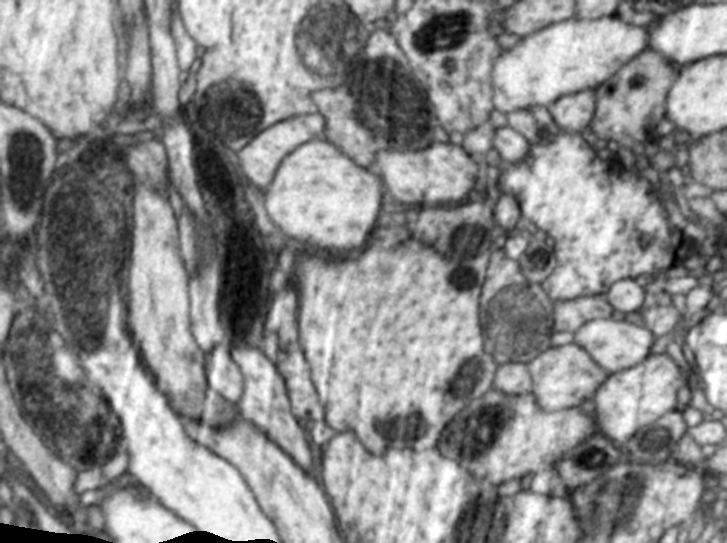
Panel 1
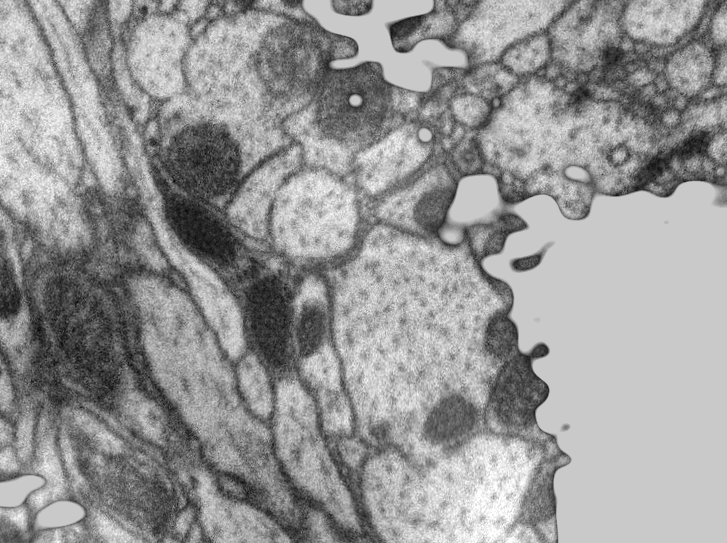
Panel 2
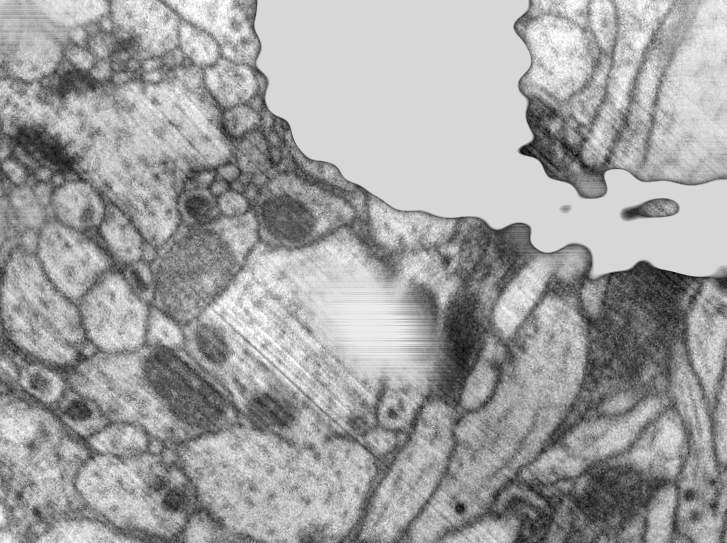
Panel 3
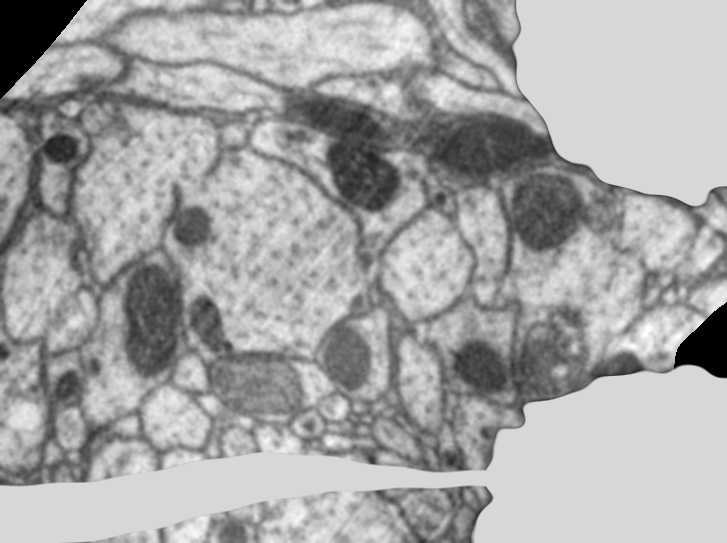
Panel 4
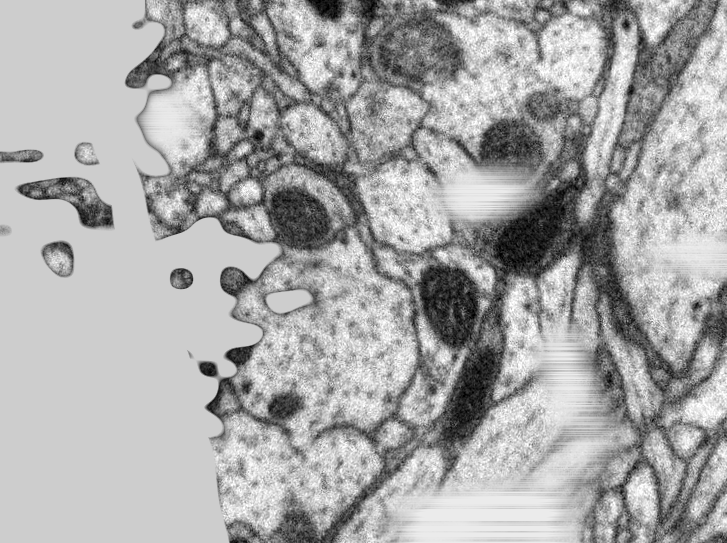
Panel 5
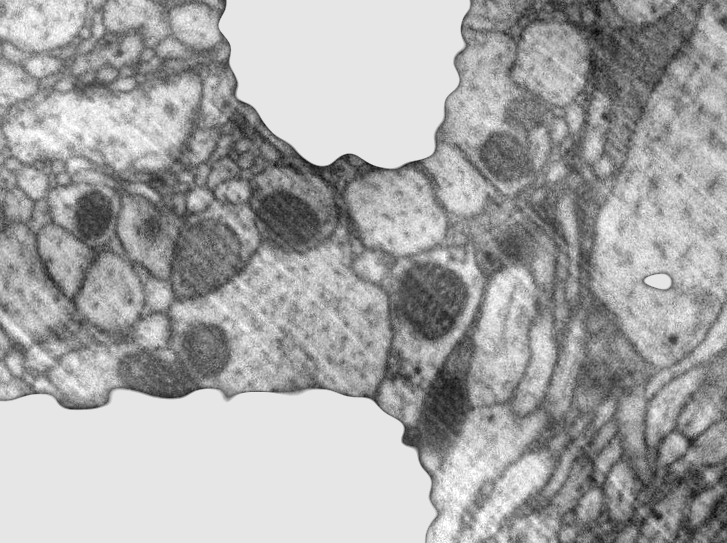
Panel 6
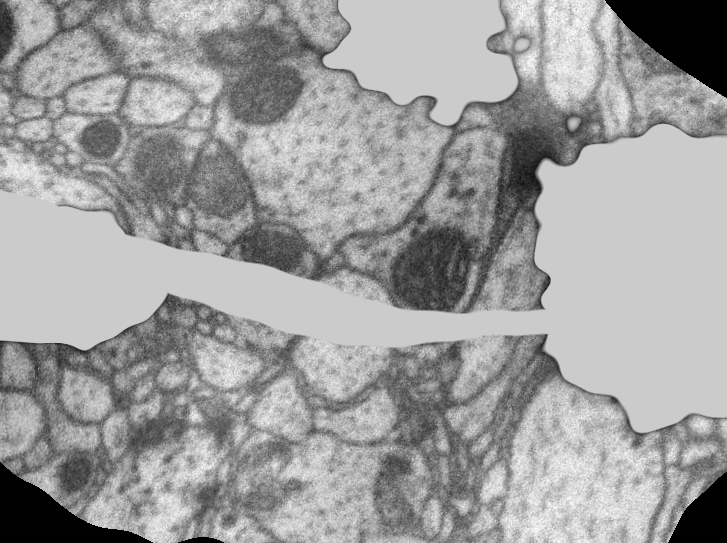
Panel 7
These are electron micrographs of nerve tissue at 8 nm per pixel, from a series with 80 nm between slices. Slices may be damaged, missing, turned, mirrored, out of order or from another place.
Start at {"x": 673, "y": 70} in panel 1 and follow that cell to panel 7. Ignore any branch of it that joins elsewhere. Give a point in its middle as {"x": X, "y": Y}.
{"x": 16, "y": 365}

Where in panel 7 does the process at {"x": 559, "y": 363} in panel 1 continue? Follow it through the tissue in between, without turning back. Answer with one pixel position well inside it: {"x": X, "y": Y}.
{"x": 151, "y": 102}

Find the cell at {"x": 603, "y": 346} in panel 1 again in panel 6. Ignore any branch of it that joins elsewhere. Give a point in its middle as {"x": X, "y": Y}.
{"x": 67, "y": 260}

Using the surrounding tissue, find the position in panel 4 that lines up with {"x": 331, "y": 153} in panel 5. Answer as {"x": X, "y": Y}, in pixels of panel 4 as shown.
{"x": 415, "y": 369}

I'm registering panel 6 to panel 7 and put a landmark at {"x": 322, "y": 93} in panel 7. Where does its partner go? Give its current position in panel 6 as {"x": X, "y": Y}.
{"x": 242, "y": 379}

